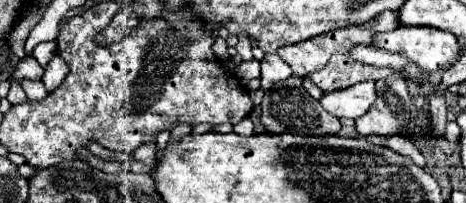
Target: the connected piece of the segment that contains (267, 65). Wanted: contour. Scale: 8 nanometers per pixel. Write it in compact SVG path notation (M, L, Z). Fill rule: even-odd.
M267 53L261 59L261 89L269 91L275 83L285 81L291 73L291 67L277 53Z

